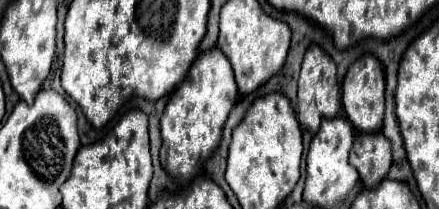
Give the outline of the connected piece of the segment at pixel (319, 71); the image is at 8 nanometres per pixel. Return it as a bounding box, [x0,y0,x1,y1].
[298,46,340,132]

